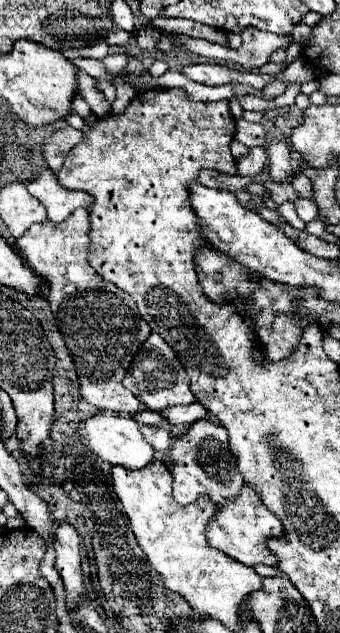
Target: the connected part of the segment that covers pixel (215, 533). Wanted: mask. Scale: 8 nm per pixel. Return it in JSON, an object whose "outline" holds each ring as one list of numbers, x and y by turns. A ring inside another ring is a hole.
{"outline":[[249,486,243,488,243,492,239,494,237,500,223,506,207,528,207,540,209,540,211,548,225,552,229,558,233,558,245,566,257,566,257,564,277,566,277,558,267,548,267,540,277,538,277,536,285,536,283,524,277,520,277,516,269,508,263,506,263,502,257,498,253,488,249,488]]}

